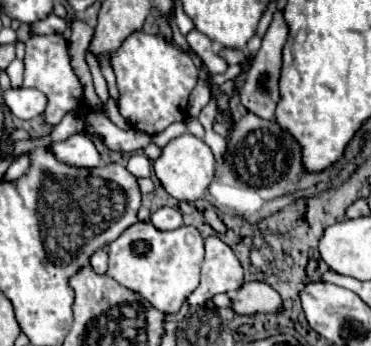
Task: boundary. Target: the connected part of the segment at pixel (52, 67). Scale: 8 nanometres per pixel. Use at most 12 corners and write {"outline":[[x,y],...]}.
{"outline":[[59,34],[31,36],[23,86],[47,96],[45,122],[87,114]]}

